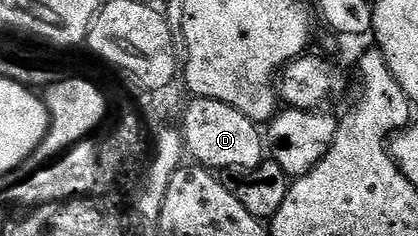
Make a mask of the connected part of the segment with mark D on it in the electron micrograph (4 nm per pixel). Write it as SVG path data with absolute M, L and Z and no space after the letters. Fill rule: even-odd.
M191 98L185 104L180 122L185 150L196 162L203 163L198 164L203 168L215 167L215 172L221 173L224 169L252 169L264 161L264 135L259 124L232 105L224 105L224 101Z

